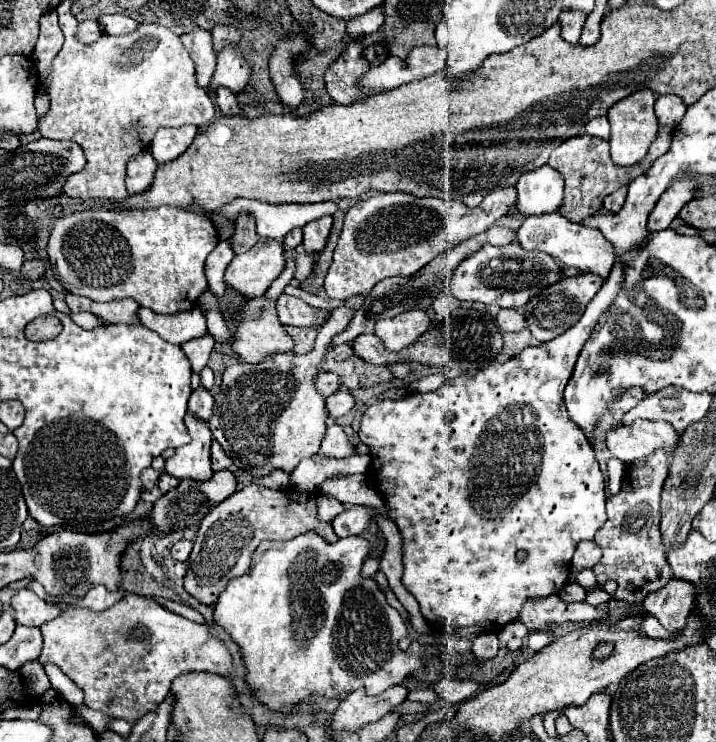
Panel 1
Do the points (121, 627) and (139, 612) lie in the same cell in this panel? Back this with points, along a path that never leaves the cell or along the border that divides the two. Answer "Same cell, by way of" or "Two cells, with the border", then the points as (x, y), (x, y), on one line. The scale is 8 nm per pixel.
Same cell, by way of (133, 622)

